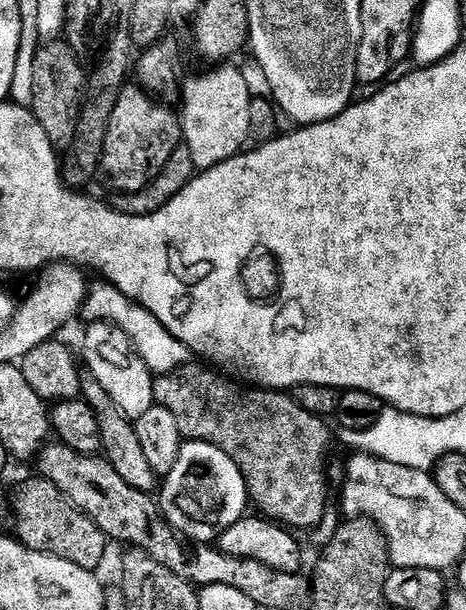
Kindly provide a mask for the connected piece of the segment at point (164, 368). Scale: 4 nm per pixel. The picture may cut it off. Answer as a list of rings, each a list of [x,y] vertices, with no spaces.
[[[107,282],[101,283],[101,285],[101,288],[94,289],[93,287],[87,293],[83,311],[89,312],[89,317],[93,321],[108,321],[120,327],[129,336],[137,355],[144,360],[144,364],[151,373],[157,377],[166,376],[189,363],[190,353],[188,348],[182,342],[175,340],[164,329],[162,322],[158,322],[158,318],[154,318],[154,314],[150,314],[135,300],[124,296],[115,286]]]

